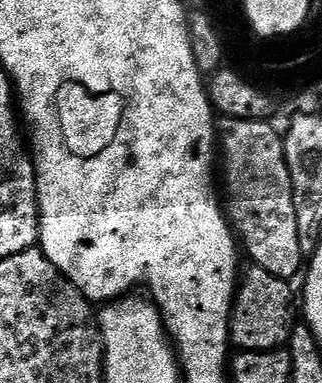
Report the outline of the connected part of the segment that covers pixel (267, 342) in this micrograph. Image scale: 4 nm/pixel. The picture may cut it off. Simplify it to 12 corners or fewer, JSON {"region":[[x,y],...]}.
{"region":[[260,267],[244,274],[231,314],[238,350],[292,342],[292,284]]}

